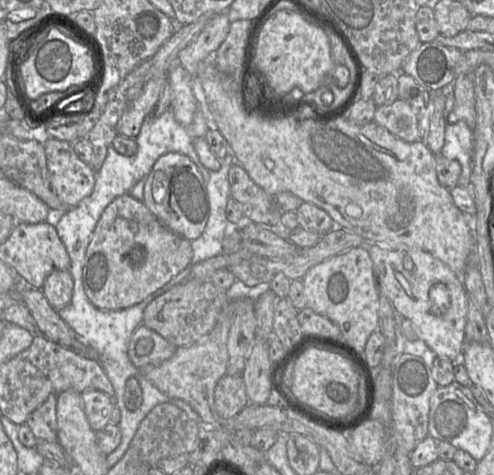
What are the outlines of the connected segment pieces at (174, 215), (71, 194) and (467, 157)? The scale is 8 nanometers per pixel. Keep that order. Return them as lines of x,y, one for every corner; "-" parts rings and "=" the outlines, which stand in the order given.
177,152
160,156
146,177
143,195
143,203
168,229
190,241
201,236
209,218
207,185
189,157
=
44,138
50,186
66,209
88,197
96,180
95,171
78,158
72,145
55,138
=
465,122
446,124
444,145
440,153
460,163
462,171
457,185
468,187
472,171
472,130

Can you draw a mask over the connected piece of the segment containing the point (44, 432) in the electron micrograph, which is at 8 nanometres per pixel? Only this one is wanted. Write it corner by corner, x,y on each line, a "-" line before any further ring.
51,394
26,419
27,424
37,440
57,441
57,395

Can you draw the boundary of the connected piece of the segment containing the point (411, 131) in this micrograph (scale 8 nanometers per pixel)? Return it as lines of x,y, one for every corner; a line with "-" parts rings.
402,99
377,106
373,121
405,142
420,140
417,117
411,105

